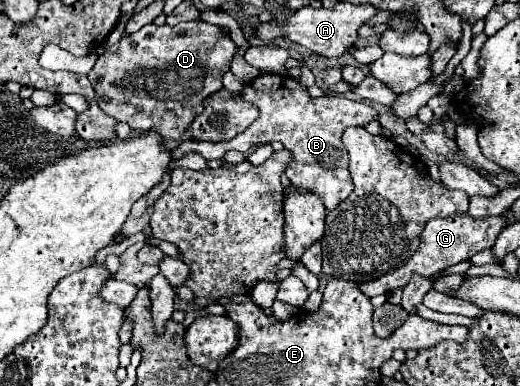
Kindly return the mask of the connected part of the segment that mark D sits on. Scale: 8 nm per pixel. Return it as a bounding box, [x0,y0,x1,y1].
[88,20,238,140]

